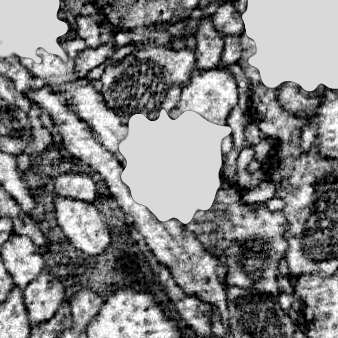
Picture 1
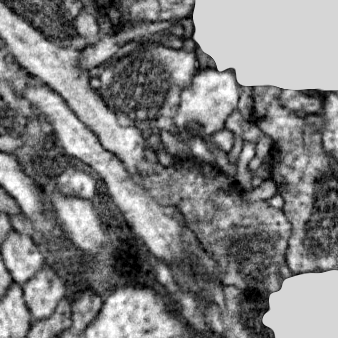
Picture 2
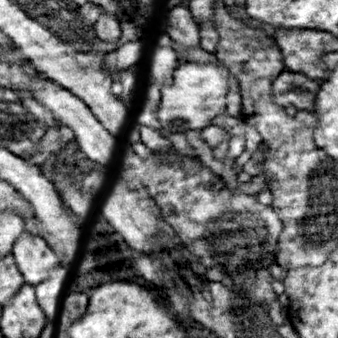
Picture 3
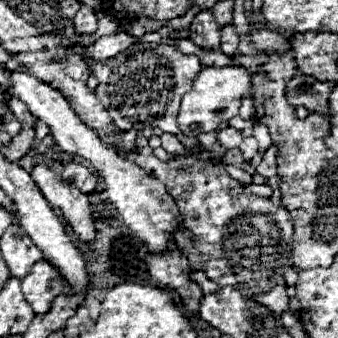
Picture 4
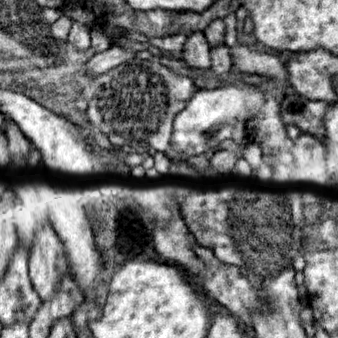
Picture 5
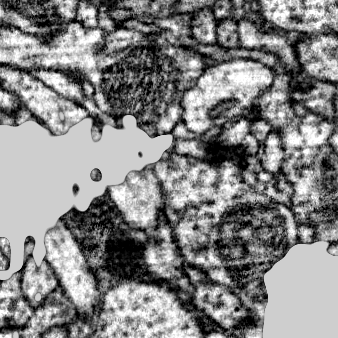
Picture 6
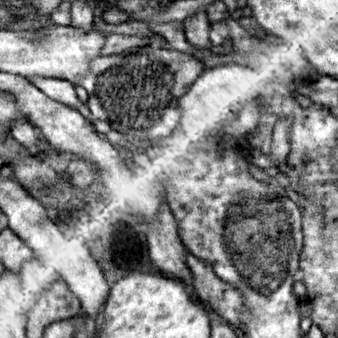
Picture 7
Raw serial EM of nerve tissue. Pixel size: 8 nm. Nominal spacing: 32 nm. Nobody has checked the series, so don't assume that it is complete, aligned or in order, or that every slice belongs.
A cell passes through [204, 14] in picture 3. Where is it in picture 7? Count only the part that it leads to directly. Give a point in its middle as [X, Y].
[217, 12]

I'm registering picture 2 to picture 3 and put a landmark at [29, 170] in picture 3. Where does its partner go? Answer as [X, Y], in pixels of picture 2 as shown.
[10, 165]

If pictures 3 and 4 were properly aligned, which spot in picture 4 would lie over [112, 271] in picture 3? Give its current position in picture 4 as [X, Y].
[128, 275]

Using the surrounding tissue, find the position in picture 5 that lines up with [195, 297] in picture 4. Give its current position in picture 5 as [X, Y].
[203, 275]

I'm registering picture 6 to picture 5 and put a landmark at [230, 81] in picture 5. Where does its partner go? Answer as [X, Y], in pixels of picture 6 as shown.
[238, 58]

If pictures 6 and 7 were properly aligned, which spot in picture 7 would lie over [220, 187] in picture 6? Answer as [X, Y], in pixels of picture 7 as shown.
[225, 181]

